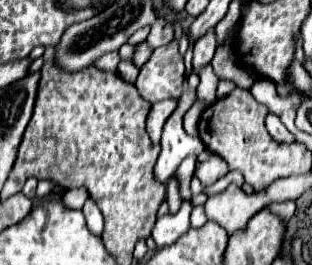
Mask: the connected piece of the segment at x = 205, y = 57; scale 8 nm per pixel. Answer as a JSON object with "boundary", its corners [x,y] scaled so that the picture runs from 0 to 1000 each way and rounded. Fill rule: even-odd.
{"boundary":[[[673,106],[654,136],[641,136],[628,158],[622,158],[622,264],[635,272],[647,249],[673,242],[673,226],[686,219],[686,196],[692,196],[692,174],[699,174],[699,151],[692,151],[692,128],[686,128],[686,106]]]}

